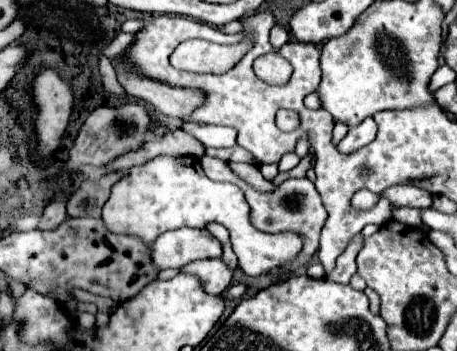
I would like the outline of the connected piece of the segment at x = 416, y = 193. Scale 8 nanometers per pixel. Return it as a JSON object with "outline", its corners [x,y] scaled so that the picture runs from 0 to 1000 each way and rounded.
{"outline":[[[858,527],[836,550],[858,595],[867,590],[919,590],[919,595],[937,595],[945,584],[945,556],[910,527]]]}

